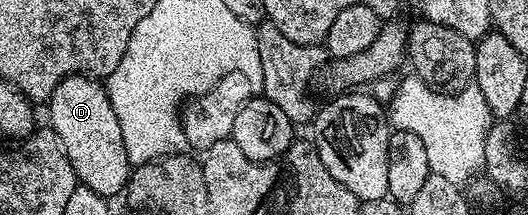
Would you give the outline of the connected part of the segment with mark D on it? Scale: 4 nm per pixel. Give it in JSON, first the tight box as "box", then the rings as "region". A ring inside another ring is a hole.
{"box":[47,74,131,199],"region":[[[72,74],[51,92],[47,109],[48,125],[56,132],[67,160],[71,160],[78,183],[107,199],[112,199],[113,194],[120,195],[129,183],[131,163],[123,144],[123,131],[119,129],[119,116],[115,116],[115,108],[111,108],[108,89],[87,74]]]}

